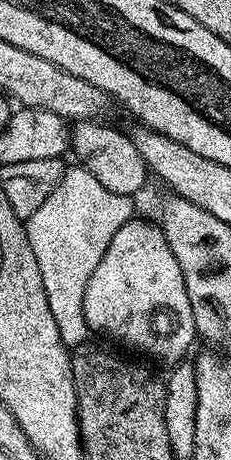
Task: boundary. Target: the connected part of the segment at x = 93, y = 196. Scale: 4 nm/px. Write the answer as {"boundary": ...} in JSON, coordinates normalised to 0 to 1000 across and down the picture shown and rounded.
{"boundary":[[[325,363],[281,372],[216,430],[199,430],[113,483],[130,543],[147,543],[147,561],[165,567],[182,622],[199,622],[216,683],[234,683],[251,726],[268,726],[268,743],[299,761],[368,746],[390,730],[364,680],[364,641],[390,596],[424,587],[424,570],[442,570],[476,517],[494,517],[494,509],[511,509],[511,500],[528,500],[528,491],[580,470],[576,428],[459,413],[459,404],[442,404],[377,365]]]}

